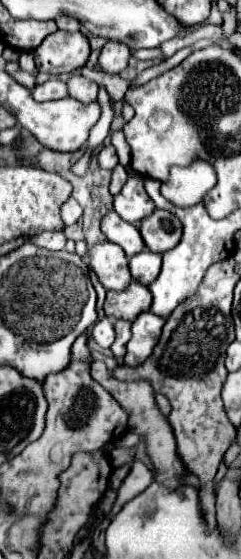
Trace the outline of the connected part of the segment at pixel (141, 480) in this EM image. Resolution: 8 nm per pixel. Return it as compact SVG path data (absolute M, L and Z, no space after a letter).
M134 461L128 477L124 479L124 483L122 483L120 489L118 489L118 499L116 499L116 503L114 503L114 509L112 509L110 517L116 515L118 509L120 509L126 501L130 501L130 499L136 497L138 493L142 493L152 481L154 481L152 471L150 471L142 461Z

